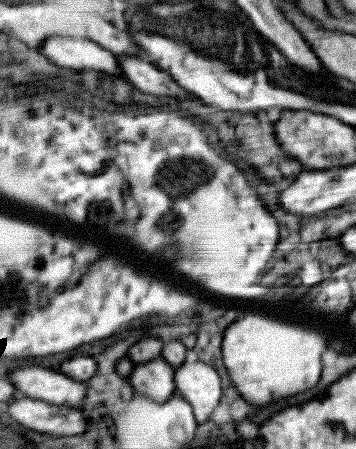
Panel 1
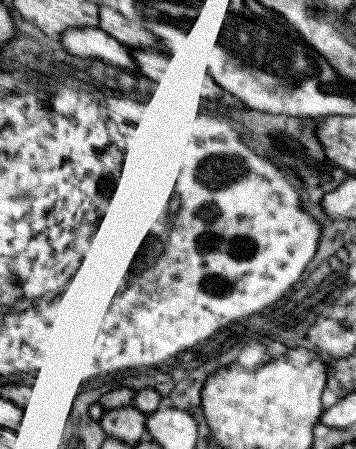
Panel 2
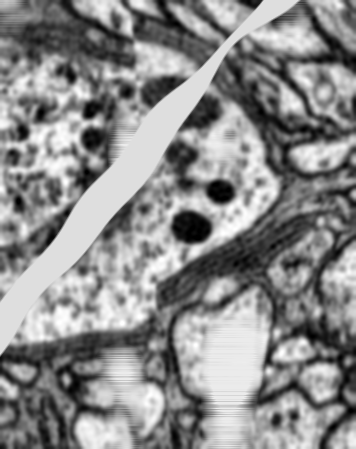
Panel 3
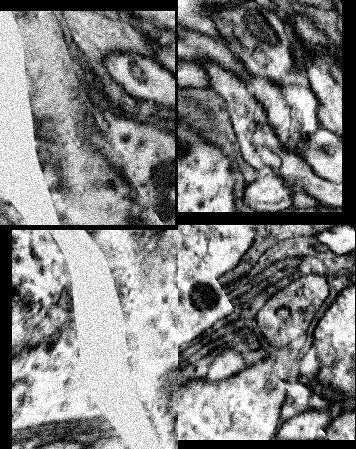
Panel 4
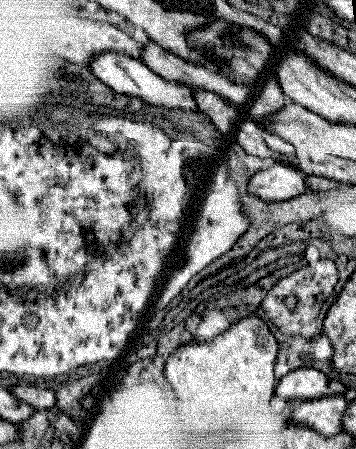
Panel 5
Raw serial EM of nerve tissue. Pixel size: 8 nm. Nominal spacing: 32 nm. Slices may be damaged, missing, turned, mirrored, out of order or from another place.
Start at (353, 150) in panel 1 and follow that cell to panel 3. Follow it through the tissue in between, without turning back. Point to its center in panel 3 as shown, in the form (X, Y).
(331, 90)

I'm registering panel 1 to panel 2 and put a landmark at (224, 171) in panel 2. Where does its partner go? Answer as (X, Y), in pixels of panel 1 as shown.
(184, 175)

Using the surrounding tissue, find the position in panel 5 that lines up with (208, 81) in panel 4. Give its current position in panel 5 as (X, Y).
(190, 99)

